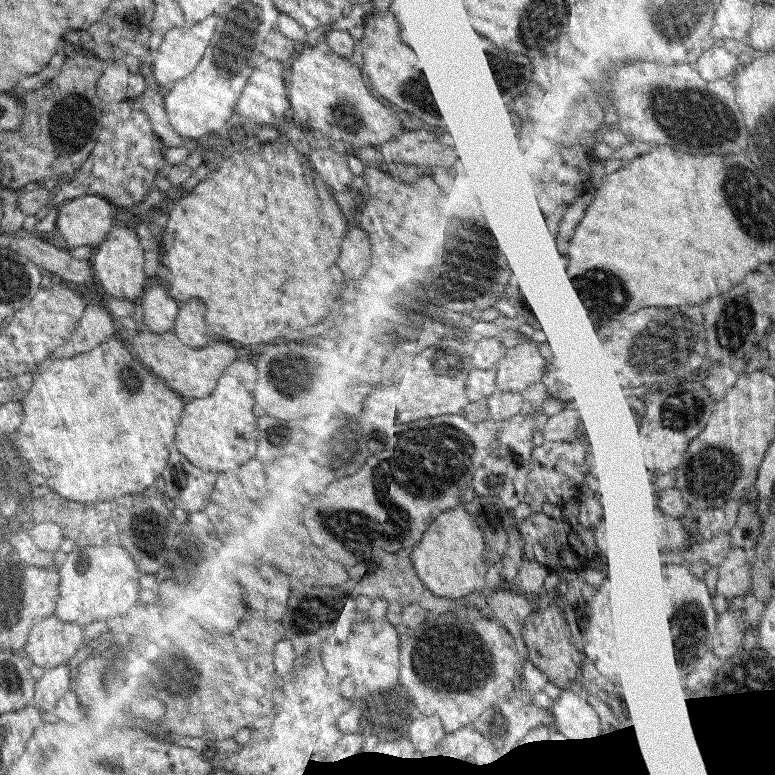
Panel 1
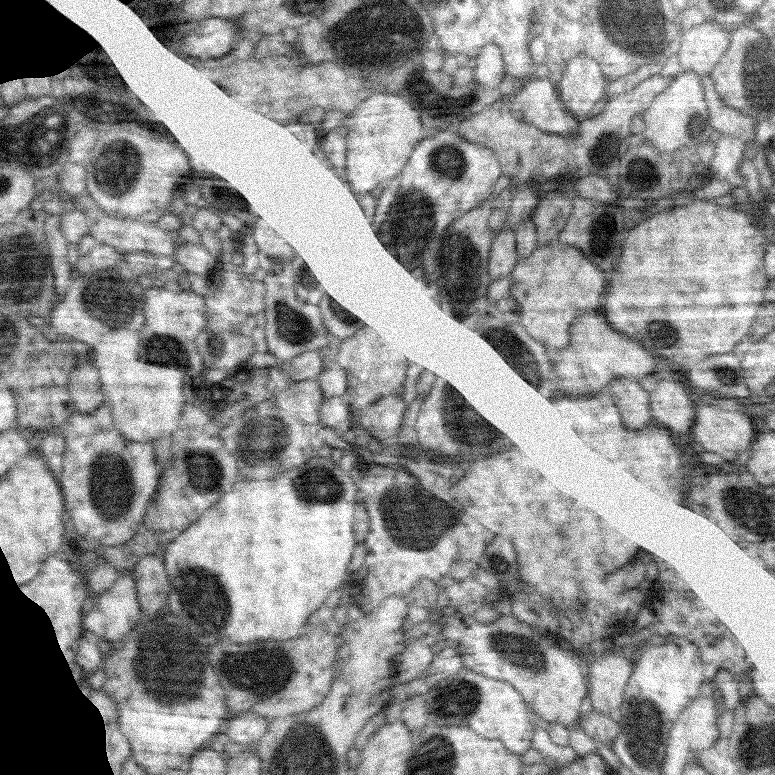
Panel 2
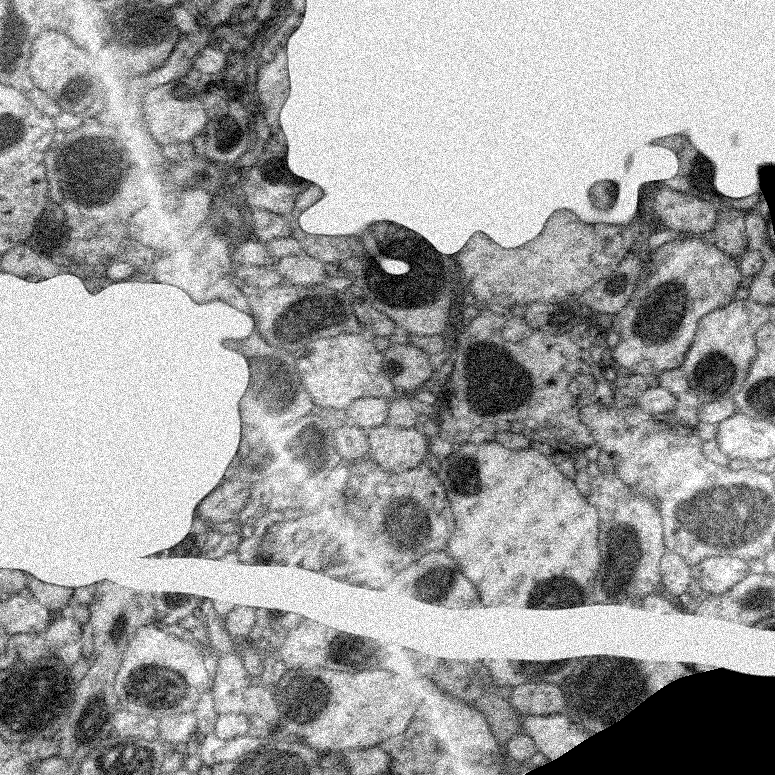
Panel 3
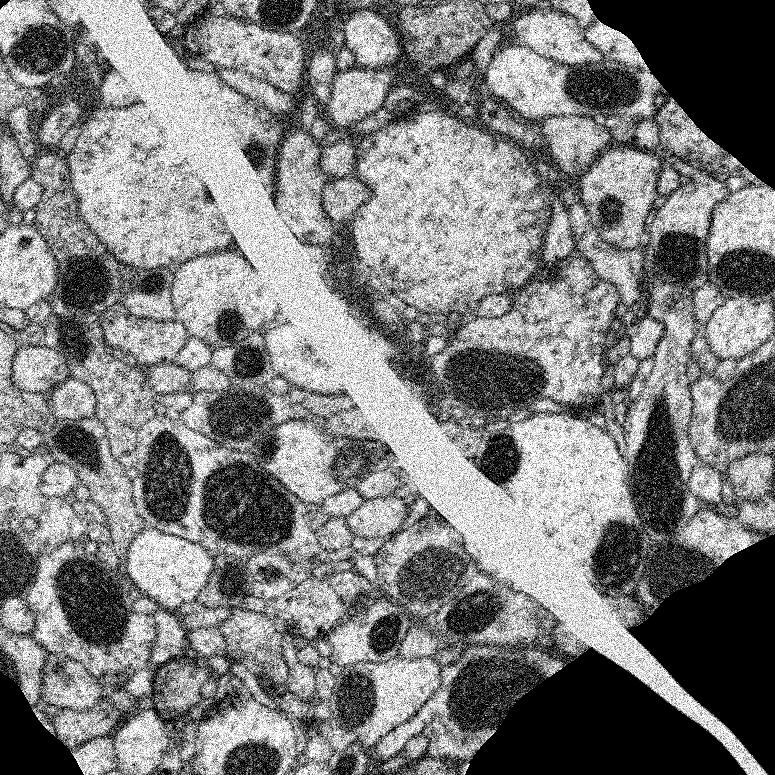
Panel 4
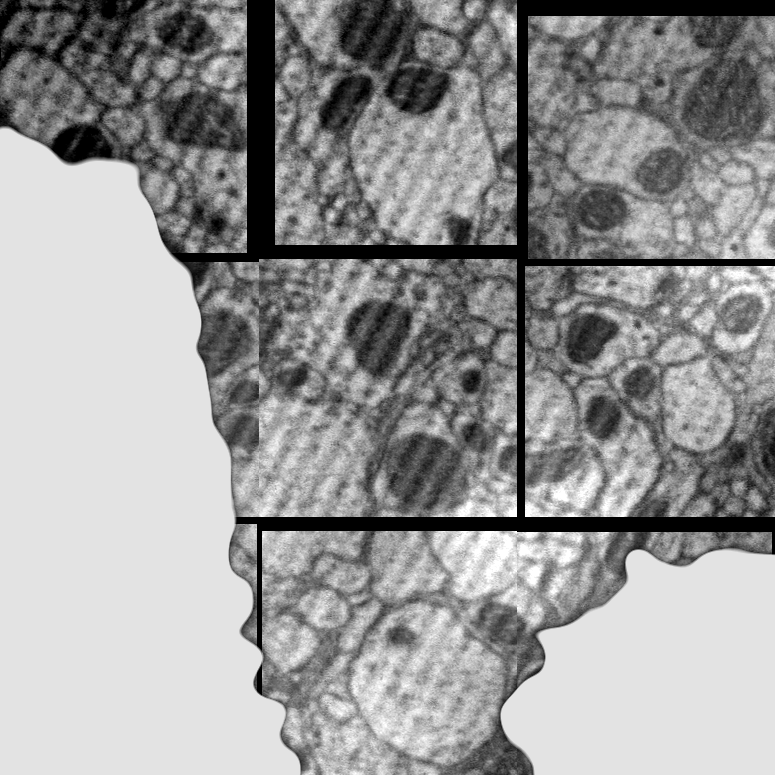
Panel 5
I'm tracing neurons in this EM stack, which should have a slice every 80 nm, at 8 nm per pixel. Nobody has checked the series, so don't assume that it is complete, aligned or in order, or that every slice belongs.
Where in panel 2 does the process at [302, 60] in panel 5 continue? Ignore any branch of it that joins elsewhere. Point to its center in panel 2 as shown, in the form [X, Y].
[246, 729]

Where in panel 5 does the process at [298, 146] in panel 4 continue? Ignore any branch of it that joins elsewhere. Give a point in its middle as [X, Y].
[402, 568]

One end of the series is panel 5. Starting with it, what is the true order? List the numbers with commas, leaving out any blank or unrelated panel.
5, 3, 2, 1, 4

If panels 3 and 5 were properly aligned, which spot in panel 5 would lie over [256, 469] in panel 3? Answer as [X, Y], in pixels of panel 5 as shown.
[652, 367]

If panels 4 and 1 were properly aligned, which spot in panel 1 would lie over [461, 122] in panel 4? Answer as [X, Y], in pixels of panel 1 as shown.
[192, 191]

